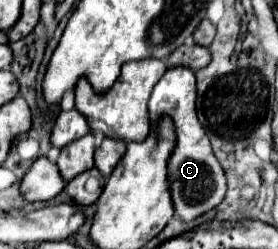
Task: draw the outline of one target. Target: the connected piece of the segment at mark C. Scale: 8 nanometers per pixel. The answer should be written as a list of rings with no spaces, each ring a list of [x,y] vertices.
[[[176,66],[168,68],[162,80],[154,86],[150,102],[150,124],[156,128],[156,122],[162,116],[168,116],[176,130],[176,146],[168,158],[168,188],[172,194],[172,204],[176,218],[182,222],[196,220],[198,216],[214,210],[226,196],[226,176],[218,158],[212,152],[210,140],[202,130],[196,114],[196,78],[190,68]]]

